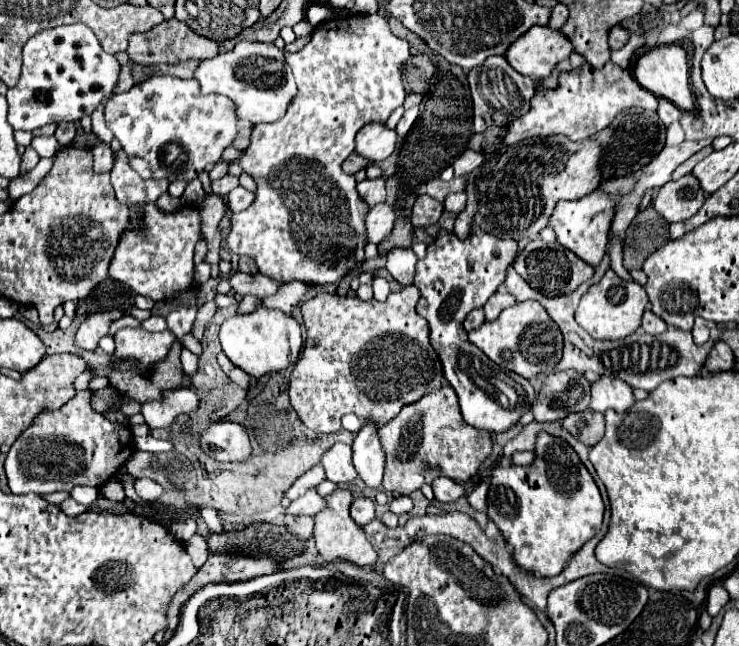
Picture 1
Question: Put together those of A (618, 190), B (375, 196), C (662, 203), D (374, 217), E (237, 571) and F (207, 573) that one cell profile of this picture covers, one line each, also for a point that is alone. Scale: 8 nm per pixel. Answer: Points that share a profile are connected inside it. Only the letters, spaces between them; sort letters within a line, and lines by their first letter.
A
B
C
D
E F

